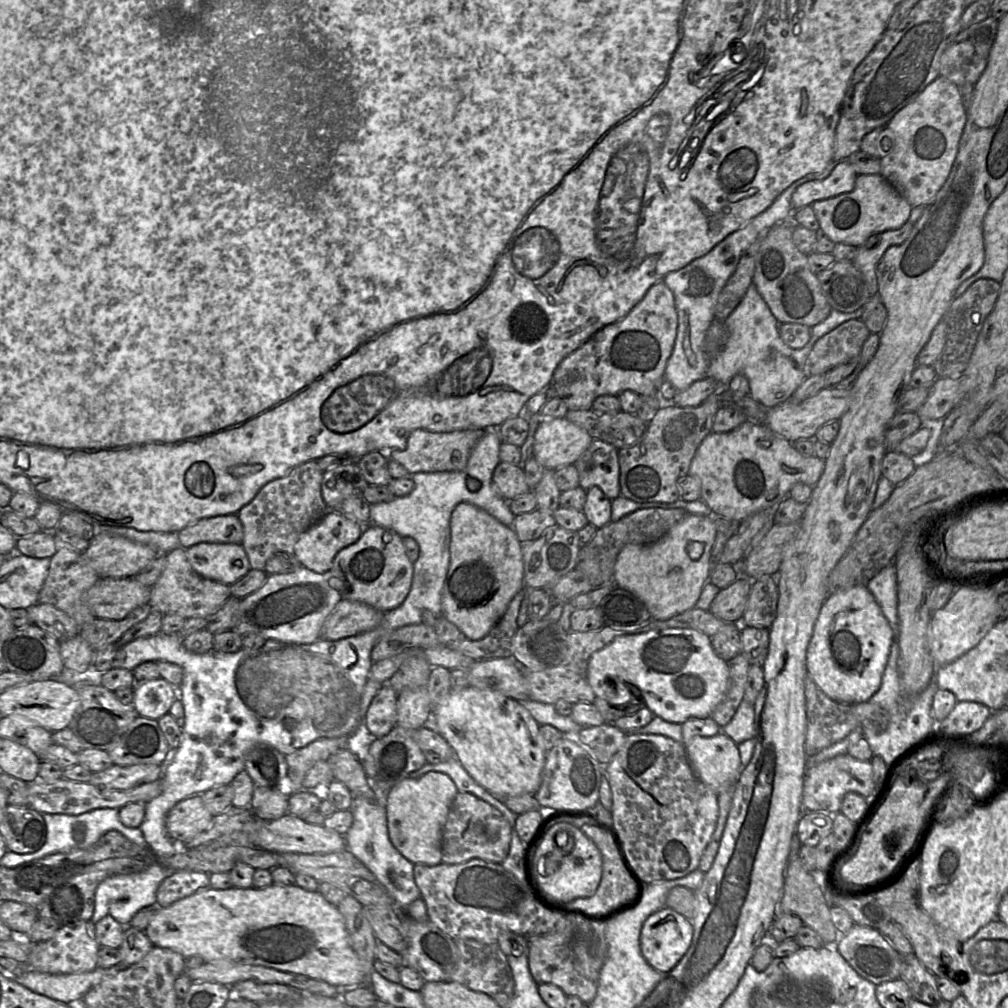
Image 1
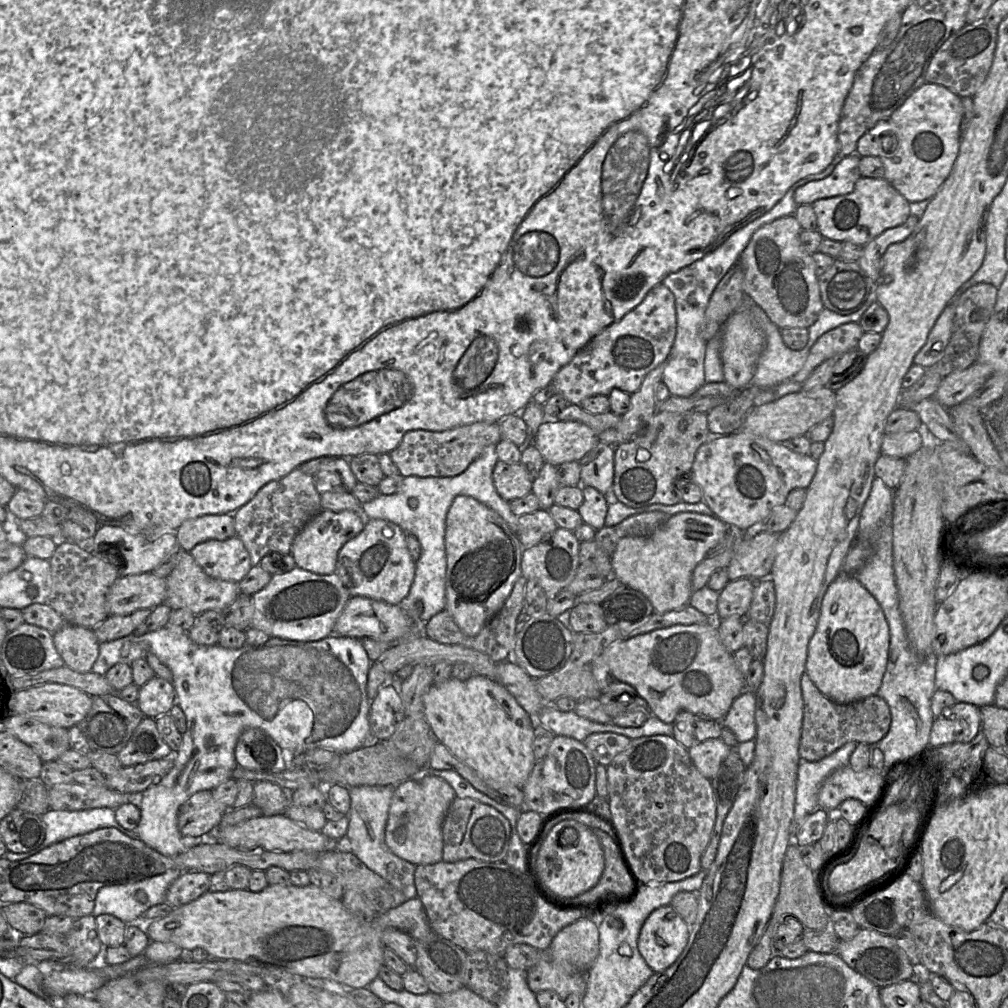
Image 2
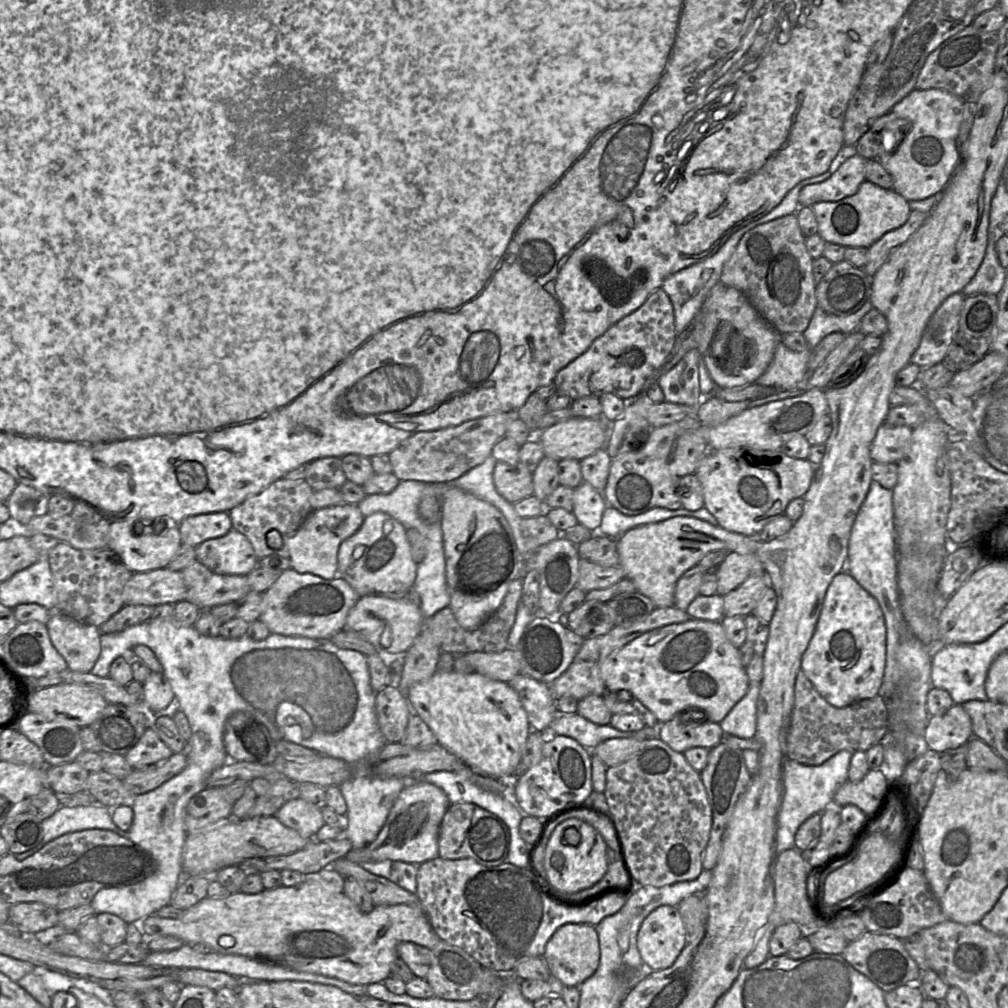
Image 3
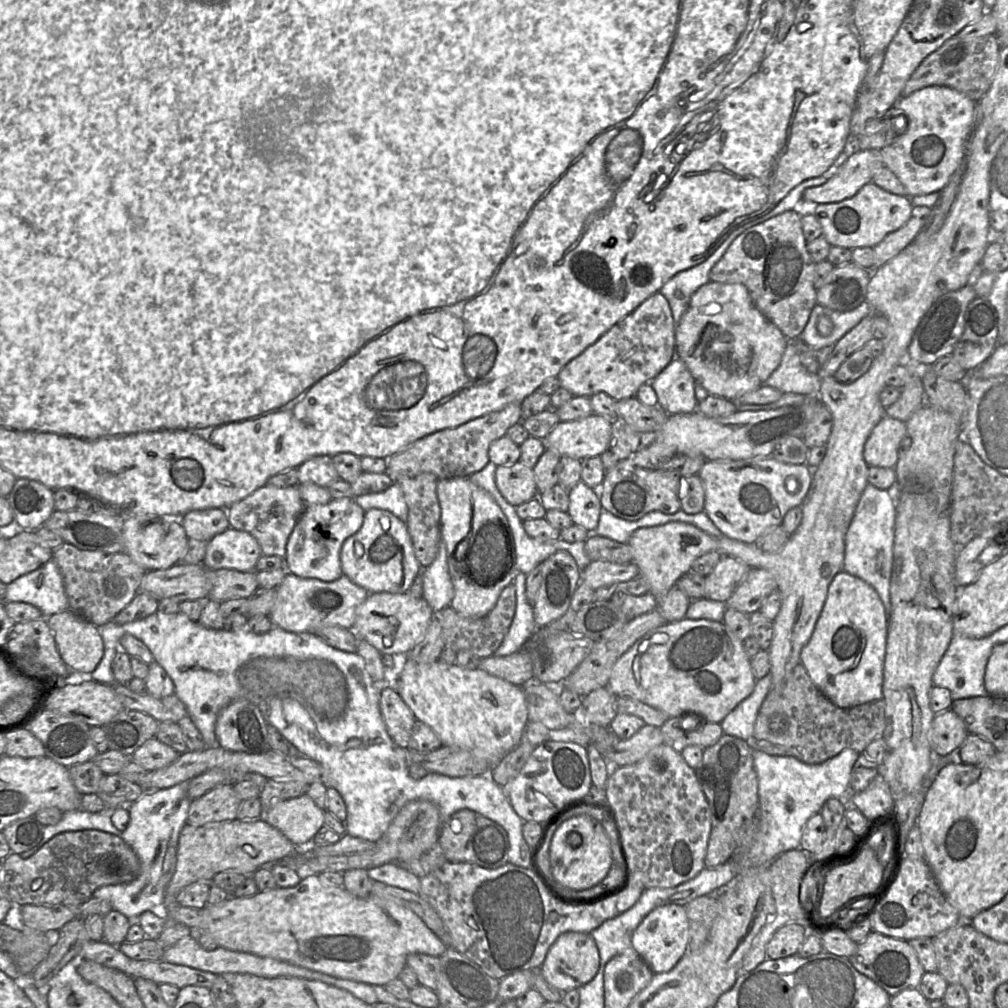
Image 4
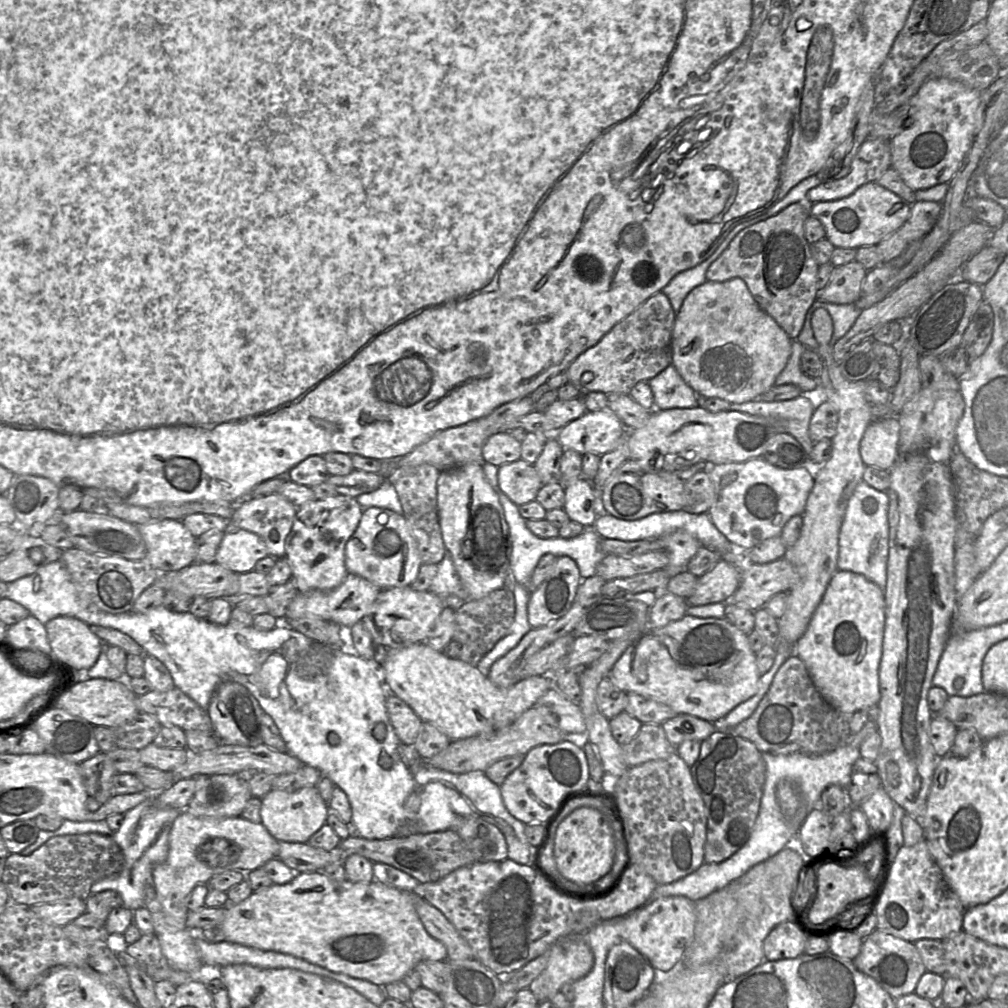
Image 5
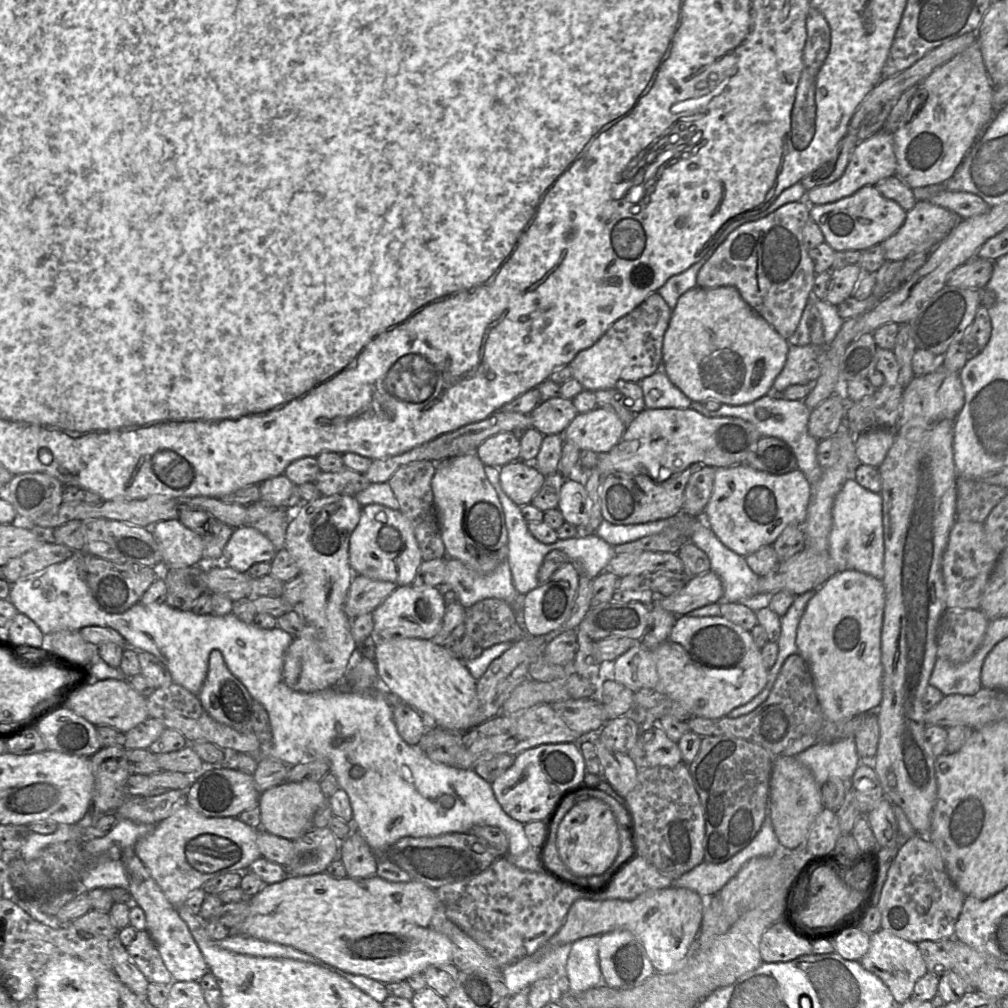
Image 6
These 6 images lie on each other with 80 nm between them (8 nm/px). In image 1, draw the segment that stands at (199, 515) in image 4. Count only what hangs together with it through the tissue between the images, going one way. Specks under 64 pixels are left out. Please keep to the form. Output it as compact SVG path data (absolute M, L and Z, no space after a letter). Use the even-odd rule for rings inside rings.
M237 514L202 518L178 532L180 547L187 549L199 543L242 544L243 526Z

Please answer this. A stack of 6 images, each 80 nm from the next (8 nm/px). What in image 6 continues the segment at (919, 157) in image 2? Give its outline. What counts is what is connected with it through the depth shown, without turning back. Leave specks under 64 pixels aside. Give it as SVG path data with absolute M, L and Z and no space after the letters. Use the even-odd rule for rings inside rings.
M976 41L923 80L927 97L914 117L893 133L896 175L911 189L945 183L994 113L993 83Z

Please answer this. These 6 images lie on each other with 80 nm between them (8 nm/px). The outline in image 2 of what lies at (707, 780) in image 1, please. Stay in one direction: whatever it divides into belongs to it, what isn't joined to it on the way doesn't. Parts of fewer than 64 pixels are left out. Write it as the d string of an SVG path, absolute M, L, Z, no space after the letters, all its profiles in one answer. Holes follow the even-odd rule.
M721 738L708 739L688 748L689 757L698 771L711 780L719 771L722 762L731 752Z

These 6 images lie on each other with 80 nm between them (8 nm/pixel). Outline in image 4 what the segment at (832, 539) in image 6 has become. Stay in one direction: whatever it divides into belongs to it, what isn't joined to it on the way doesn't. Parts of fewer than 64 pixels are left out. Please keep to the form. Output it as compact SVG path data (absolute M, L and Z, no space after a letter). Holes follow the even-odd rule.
M868 483L866 485L866 487L858 501L852 521L849 525L849 528L848 528L846 536L845 536L845 556L844 556L844 566L843 566L843 571L848 572L851 575L854 575L854 576L857 576L857 577L863 579L877 591L877 593L884 605L886 614L887 614L887 631L888 631L888 615L891 611L890 581L891 581L892 565L893 565L894 529L895 529L895 516L896 516L895 496L893 495L893 488L894 488L894 485L887 490L882 490L882 489L875 487L874 485L872 485L870 483Z

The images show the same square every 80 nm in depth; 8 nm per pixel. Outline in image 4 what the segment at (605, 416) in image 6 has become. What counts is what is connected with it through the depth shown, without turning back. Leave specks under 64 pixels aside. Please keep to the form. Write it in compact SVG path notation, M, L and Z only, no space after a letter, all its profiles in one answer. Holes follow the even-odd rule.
M592 413L584 418L560 421L544 440L547 448L561 456L579 460L600 456L610 442L612 420Z

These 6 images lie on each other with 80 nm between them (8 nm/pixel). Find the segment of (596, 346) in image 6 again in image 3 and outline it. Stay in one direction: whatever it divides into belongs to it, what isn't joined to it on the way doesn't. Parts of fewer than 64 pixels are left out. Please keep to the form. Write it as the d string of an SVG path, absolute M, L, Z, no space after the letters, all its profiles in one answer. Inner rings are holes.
M660 287L638 309L612 325L583 354L560 369L553 381L557 390L572 400L613 393L627 401L645 390L645 383L662 366L676 339L673 305Z

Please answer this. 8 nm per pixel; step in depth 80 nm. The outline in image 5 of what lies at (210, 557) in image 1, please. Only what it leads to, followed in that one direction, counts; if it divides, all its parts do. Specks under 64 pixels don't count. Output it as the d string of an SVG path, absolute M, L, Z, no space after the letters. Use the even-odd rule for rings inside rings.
M229 528L217 549L215 562L237 574L243 574L252 571L256 562L267 556L267 547L257 534Z

